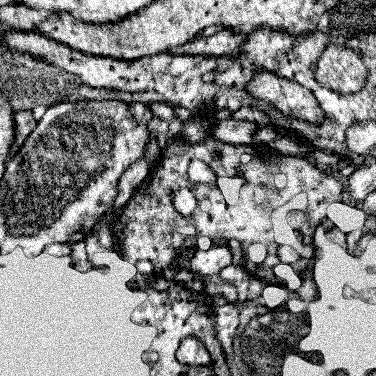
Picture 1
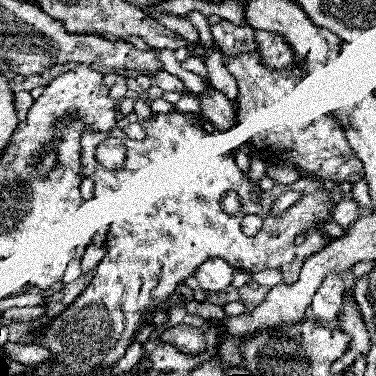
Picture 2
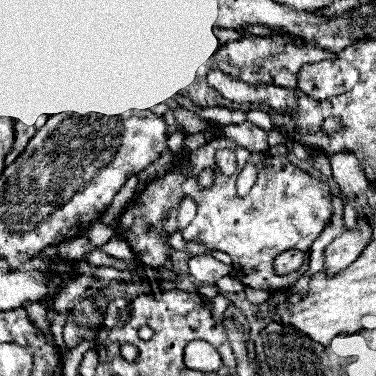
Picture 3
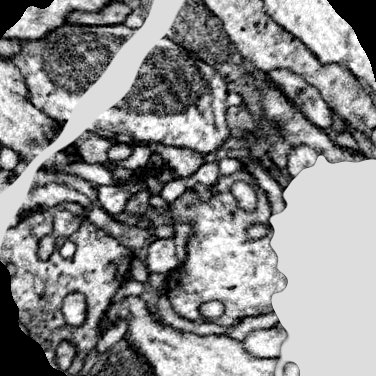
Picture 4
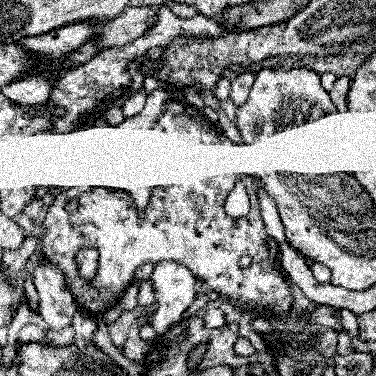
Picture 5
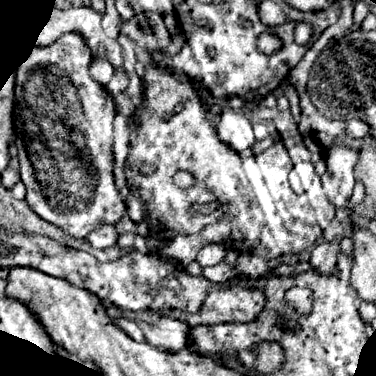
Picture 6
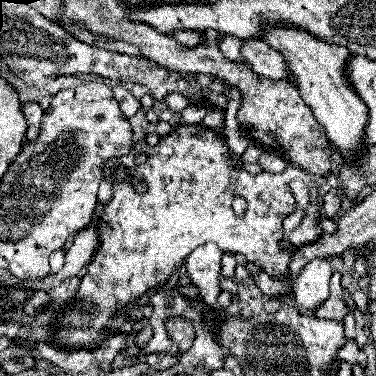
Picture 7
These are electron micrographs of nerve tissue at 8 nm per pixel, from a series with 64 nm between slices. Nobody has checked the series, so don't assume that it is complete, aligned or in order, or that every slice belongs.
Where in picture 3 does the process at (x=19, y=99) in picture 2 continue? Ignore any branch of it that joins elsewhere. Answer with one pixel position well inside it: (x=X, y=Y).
(x=26, y=129)

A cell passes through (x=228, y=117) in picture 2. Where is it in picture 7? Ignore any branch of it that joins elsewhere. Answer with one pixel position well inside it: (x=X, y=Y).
(x=216, y=117)

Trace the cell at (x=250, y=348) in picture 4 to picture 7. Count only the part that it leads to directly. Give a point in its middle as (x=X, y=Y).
(x=312, y=290)

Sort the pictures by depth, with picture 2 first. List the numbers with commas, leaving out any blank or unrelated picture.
2, 7, 5, 6, 1, 3, 4

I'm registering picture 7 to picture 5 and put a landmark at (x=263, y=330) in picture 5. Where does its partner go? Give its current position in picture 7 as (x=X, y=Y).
(x=120, y=322)

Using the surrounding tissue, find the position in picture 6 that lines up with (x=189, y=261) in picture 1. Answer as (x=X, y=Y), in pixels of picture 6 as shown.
(x=218, y=126)

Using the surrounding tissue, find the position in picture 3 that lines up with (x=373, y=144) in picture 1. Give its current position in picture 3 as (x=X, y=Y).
(x=340, y=138)

